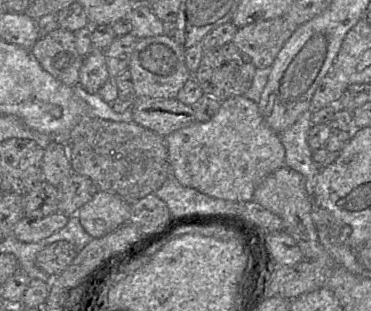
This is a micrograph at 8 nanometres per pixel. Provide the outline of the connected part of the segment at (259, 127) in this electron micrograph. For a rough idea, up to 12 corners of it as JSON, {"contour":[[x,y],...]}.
{"contour":[[258,103],[165,138],[171,174],[233,202],[285,164]]}

